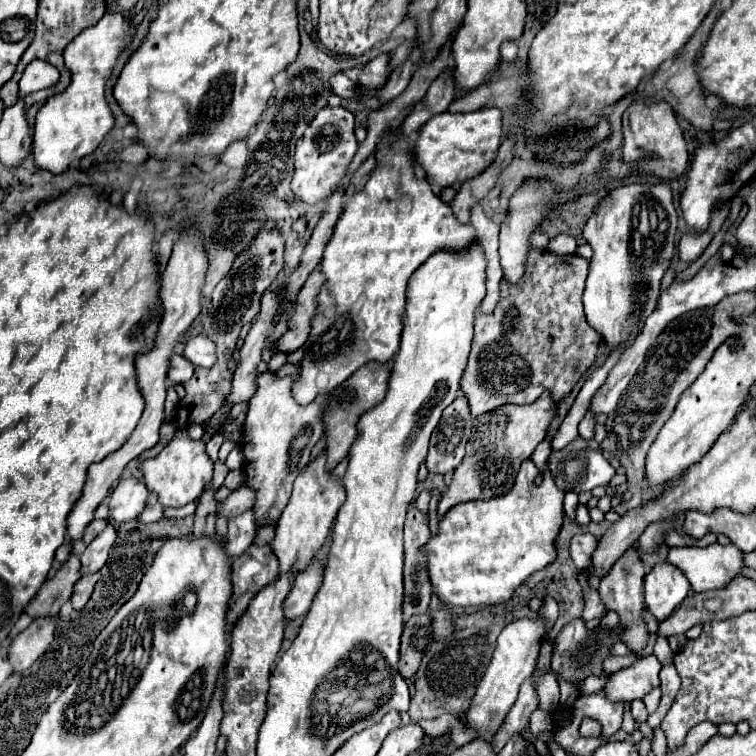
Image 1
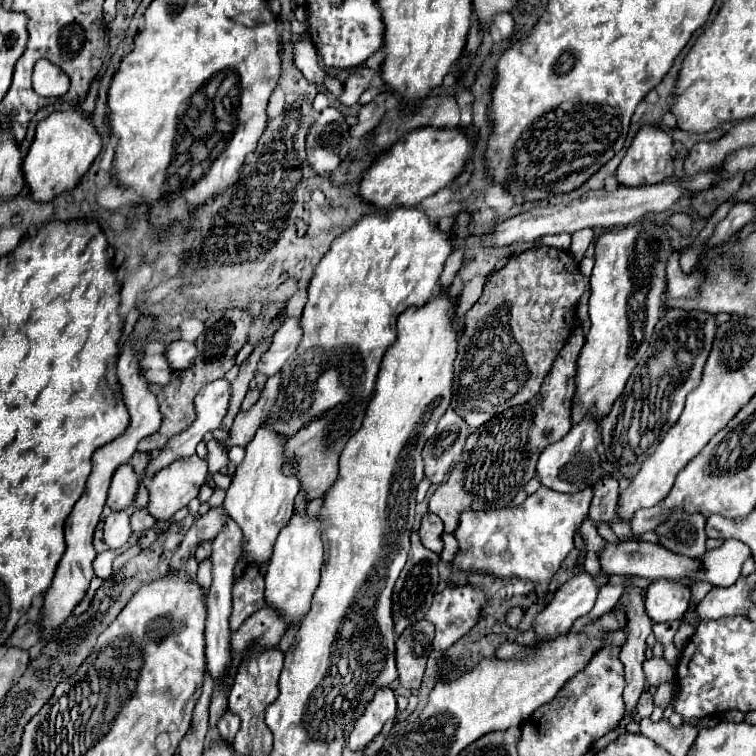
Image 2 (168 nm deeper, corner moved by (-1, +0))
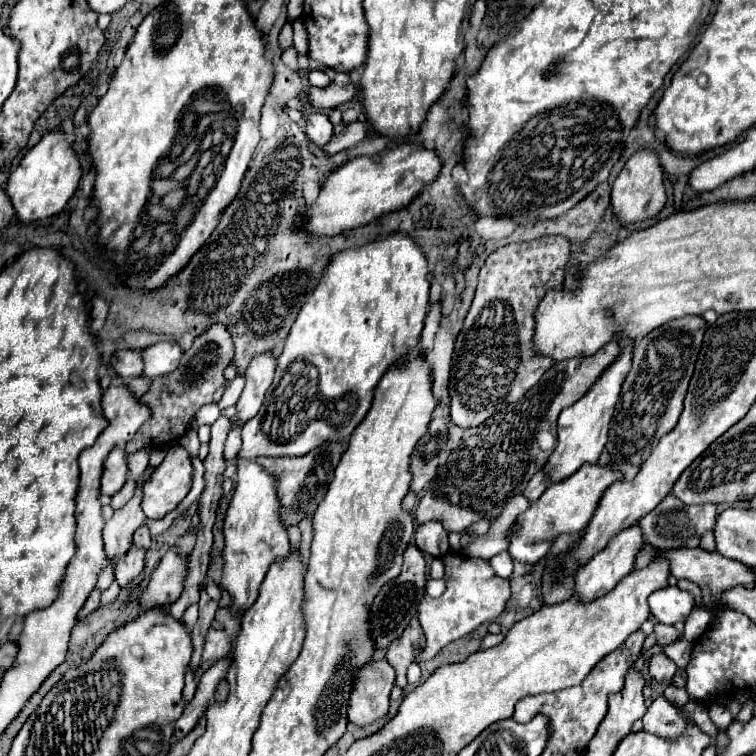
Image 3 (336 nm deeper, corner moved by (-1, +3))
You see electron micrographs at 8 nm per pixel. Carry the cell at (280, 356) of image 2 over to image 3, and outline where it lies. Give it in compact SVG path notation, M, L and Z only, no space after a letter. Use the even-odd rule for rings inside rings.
M263 352L261 356L255 356L249 364L249 368L245 370L245 390L237 402L237 416L231 418L231 424L241 422L245 424L247 420L251 420L265 398L265 392L271 386L273 374L277 368L277 356L273 352Z

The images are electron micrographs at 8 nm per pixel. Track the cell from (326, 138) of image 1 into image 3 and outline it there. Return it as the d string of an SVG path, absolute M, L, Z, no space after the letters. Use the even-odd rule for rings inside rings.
M315 112L315 114L311 114L307 118L305 134L317 148L323 148L333 138L333 124L331 124L331 120L325 114Z

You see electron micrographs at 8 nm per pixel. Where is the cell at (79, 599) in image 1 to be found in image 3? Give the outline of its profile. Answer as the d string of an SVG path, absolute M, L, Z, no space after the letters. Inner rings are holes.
M95 588L95 590L89 594L87 602L83 604L83 608L81 608L81 612L79 612L79 618L85 618L85 616L89 616L93 610L97 610L99 600L101 600L101 592L97 592L97 588Z

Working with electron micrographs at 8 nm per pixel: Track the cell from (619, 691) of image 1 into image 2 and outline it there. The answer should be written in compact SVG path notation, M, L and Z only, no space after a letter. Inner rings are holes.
M663 657L647 659L643 669L645 669L647 683L653 685L653 687L659 687L661 683L667 683L667 681L671 681L675 677L675 667L671 667Z

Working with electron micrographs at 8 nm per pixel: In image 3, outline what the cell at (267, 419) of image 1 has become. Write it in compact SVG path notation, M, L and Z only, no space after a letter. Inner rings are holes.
M237 458L237 482L225 518L225 572L223 588L231 594L233 608L249 608L257 600L259 586L273 560L289 552L287 528L281 520L277 476L265 472L255 460Z

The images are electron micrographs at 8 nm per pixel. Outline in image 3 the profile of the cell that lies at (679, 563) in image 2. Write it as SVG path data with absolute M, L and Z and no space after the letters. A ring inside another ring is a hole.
M677 548L677 550L661 550L655 554L655 558L661 558L661 560L667 560L669 562L669 570L671 574L679 580L679 578L685 578L685 580L691 580L695 584L699 584L703 588L703 600L707 604L717 604L719 606L719 596L723 590L727 588L733 588L735 584L743 584L743 586L753 586L755 584L755 576L751 576L749 568L737 560L731 560L731 558L725 558L717 552L705 552L701 548Z

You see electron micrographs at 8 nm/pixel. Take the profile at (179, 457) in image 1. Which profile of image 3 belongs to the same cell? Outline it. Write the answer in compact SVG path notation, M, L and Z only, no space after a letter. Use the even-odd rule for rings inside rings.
M171 446L165 460L143 490L141 508L147 518L163 518L187 496L193 480L191 456L183 446Z

